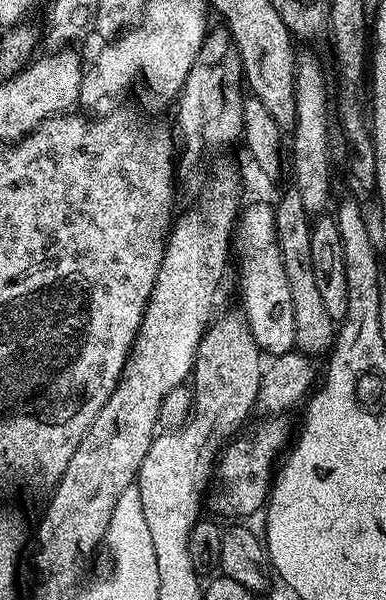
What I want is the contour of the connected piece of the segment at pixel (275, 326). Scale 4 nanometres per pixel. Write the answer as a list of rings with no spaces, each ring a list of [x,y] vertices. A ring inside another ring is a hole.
[[[271,203],[269,204],[252,204],[243,209],[239,213],[238,223],[234,228],[234,246],[236,246],[240,252],[240,304],[242,309],[242,315],[245,320],[248,321],[248,329],[252,331],[252,337],[255,338],[256,344],[265,353],[271,354],[272,356],[281,356],[284,352],[293,351],[296,335],[294,334],[294,302],[290,302],[290,282],[286,282],[286,270],[282,270],[282,258],[280,257],[280,251],[276,245],[276,227],[274,226],[274,208]]]

